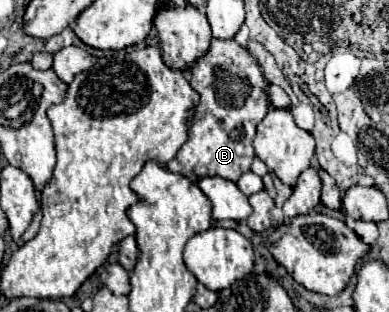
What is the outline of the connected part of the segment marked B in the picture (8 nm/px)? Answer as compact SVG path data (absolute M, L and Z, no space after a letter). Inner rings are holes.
M212 40L204 56L188 68L188 74L190 86L200 94L200 104L194 112L190 138L176 158L168 162L168 170L186 176L192 182L200 182L206 176L220 176L236 182L250 170L256 156L252 140L256 136L258 122L270 108L270 96L266 90L268 82L264 80L252 52L236 40ZM234 72L236 78L240 76L238 80L234 80Z

